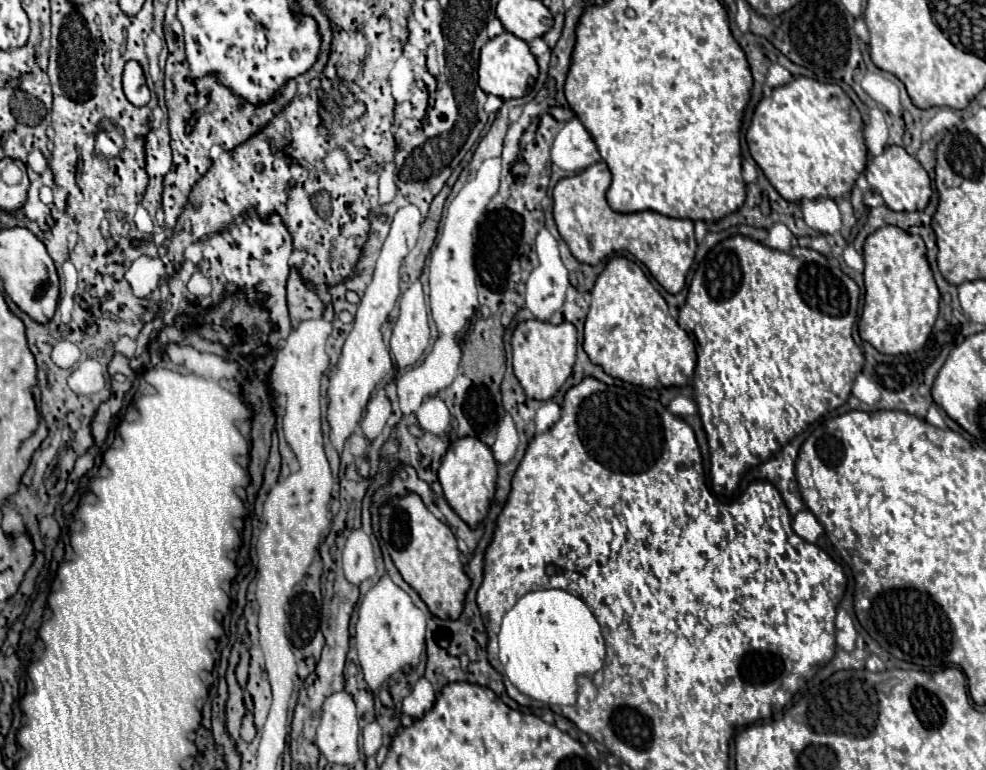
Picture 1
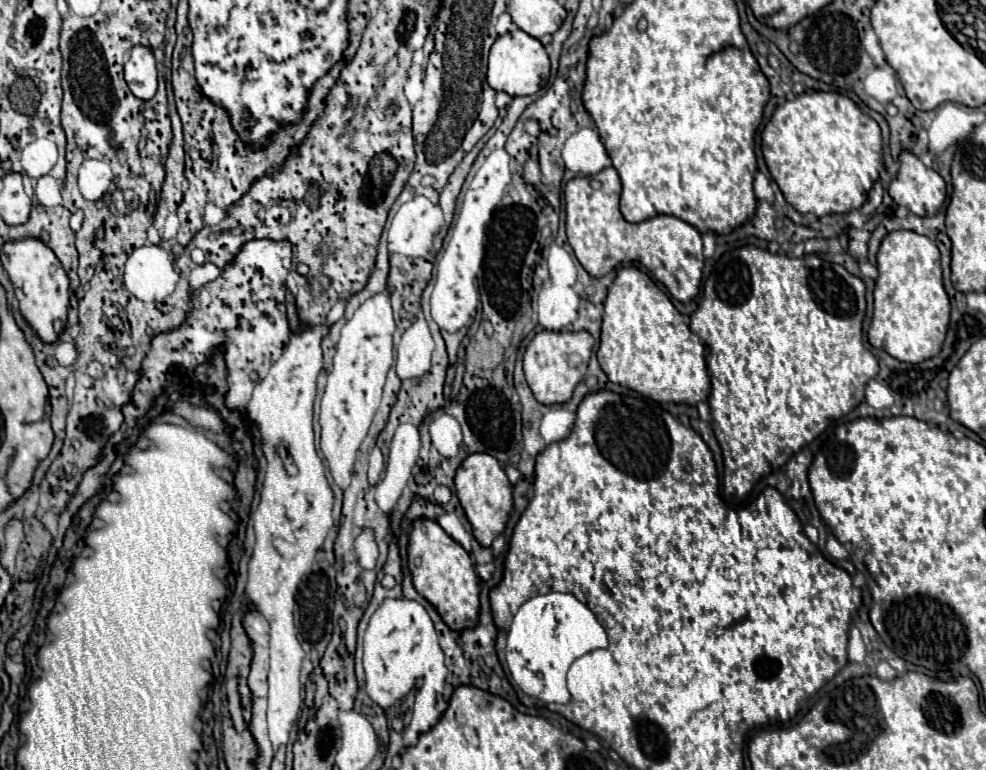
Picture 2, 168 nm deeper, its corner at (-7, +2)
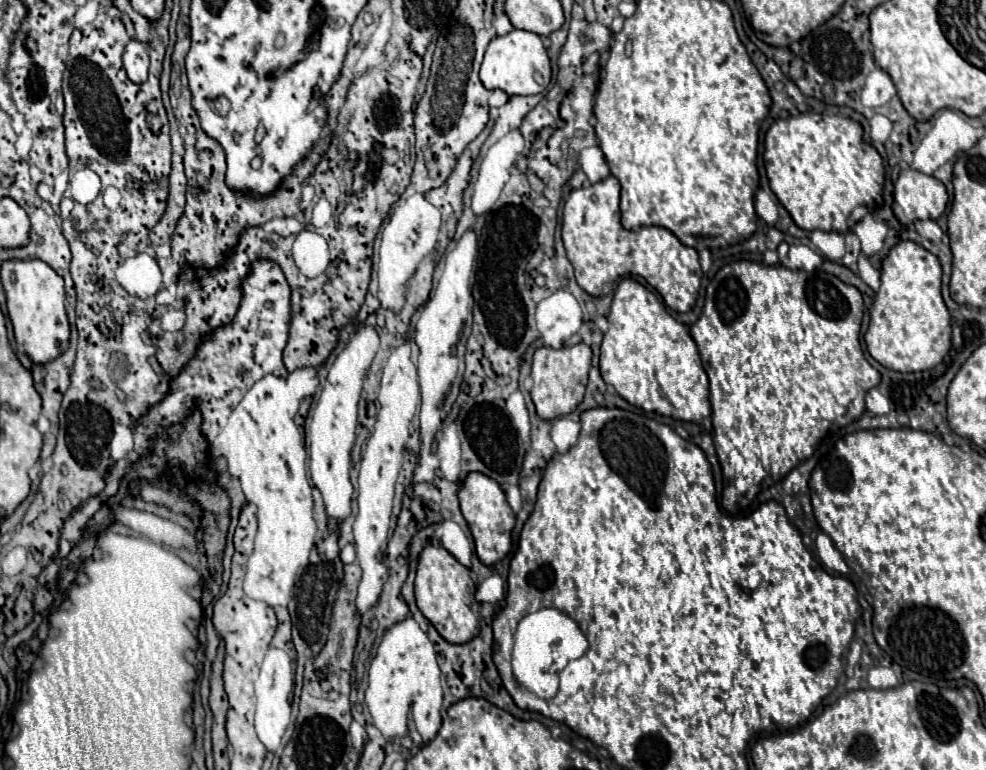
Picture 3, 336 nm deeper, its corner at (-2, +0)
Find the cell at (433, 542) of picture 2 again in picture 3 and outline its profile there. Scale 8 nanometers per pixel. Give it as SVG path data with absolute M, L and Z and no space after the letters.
M425 546L417 564L415 598L421 614L449 644L465 644L479 634L479 606L475 602L475 582L471 570L457 564L441 546Z

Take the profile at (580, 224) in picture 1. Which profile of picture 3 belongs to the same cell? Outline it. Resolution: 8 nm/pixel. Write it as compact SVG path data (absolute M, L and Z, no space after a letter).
M609 176L589 188L573 190L565 202L561 237L567 258L575 268L577 284L593 298L603 296L603 286L625 276L641 276L653 286L673 312L689 312L695 306L703 272L695 248L683 246L667 228L645 226L639 232L625 230L619 222L619 180Z

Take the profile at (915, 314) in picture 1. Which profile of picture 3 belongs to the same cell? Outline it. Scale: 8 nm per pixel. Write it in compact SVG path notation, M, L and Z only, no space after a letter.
M909 240L891 248L881 266L881 288L871 306L871 324L865 334L865 344L869 354L893 372L923 372L941 364L951 350L951 316L941 298L941 264L937 256Z

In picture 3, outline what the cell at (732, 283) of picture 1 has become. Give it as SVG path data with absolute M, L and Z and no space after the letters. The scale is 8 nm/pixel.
M739 260L733 264L723 266L715 278L709 282L705 292L705 306L701 318L691 326L691 338L695 340L703 368L709 376L711 384L711 410L713 410L713 430L715 430L715 450L723 468L723 476L729 482L729 488L723 492L723 508L731 516L741 516L749 504L755 500L759 486L771 486L773 482L781 482L793 468L797 468L803 460L811 458L815 452L817 442L823 438L823 434L831 428L831 424L837 420L839 424L851 424L853 420L861 418L865 412L865 394L875 388L881 382L881 374L865 360L861 344L859 344L859 330L861 330L861 318L863 318L863 298L861 292L855 286L849 286L841 282L837 276L827 274L823 270L815 274L807 272L793 272L783 266L765 266L755 264L747 260Z

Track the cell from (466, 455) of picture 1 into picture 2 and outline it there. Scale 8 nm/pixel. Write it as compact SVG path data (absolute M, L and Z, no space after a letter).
M474 452L464 458L464 462L458 466L456 476L456 494L458 500L468 516L468 522L472 524L472 534L482 546L490 546L492 540L502 534L508 514L512 512L512 484L500 466L500 462L486 454L486 452Z

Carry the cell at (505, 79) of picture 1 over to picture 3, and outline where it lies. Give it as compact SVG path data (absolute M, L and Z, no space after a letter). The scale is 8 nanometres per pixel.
M513 30L505 36L493 38L485 52L479 78L485 88L501 88L509 96L529 96L543 92L551 82L551 62L541 36L527 30Z

